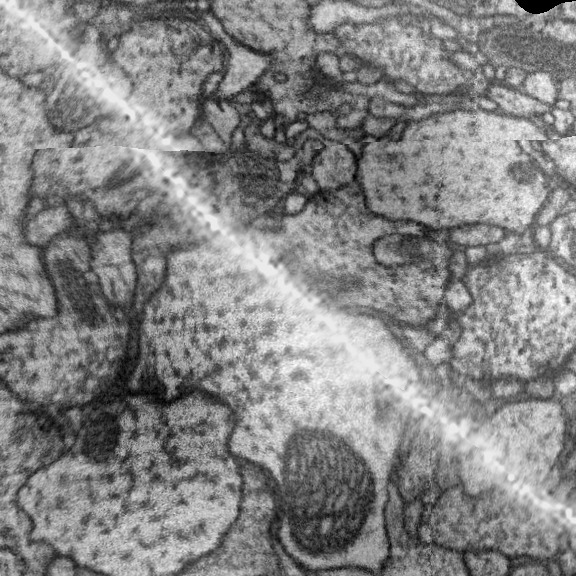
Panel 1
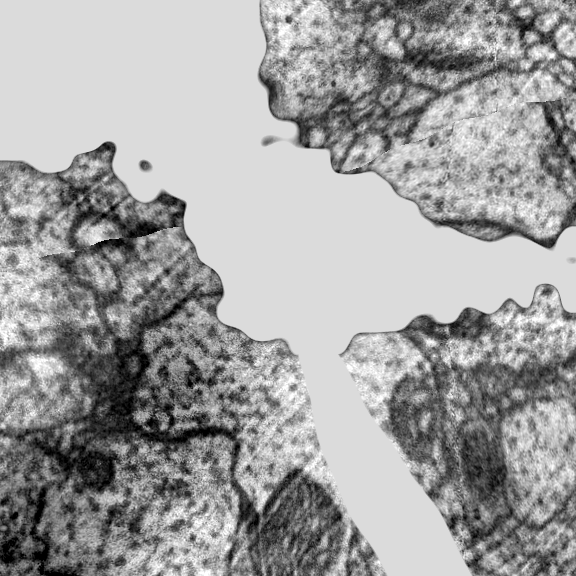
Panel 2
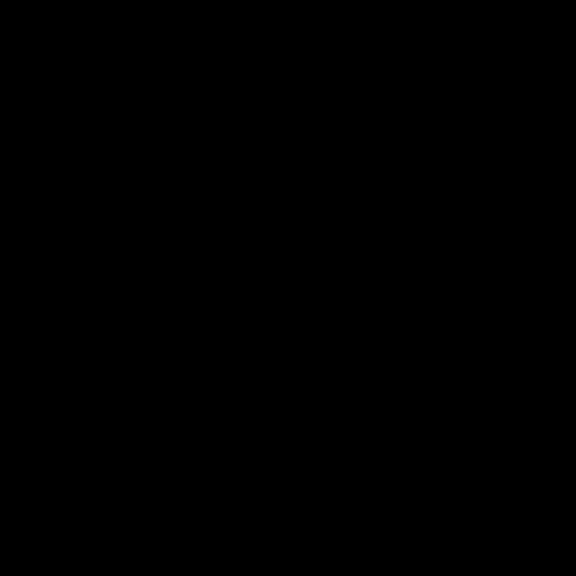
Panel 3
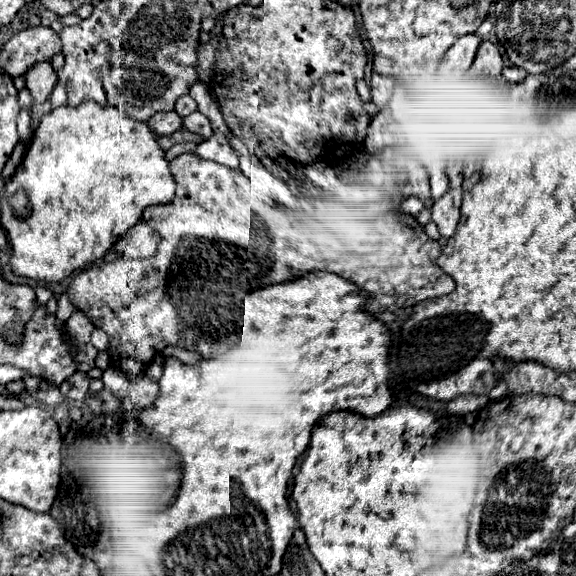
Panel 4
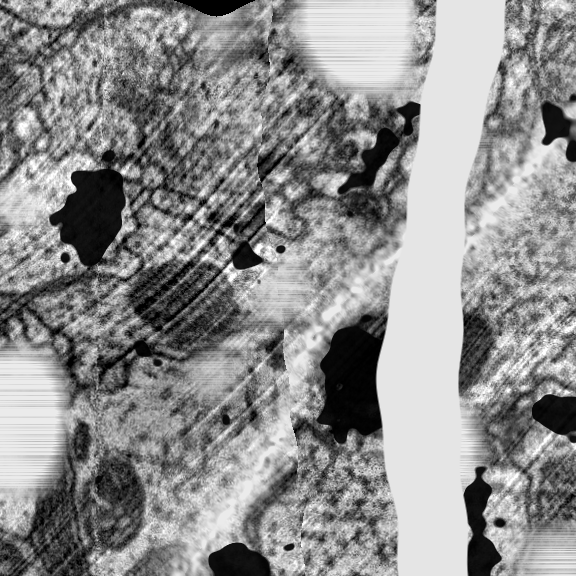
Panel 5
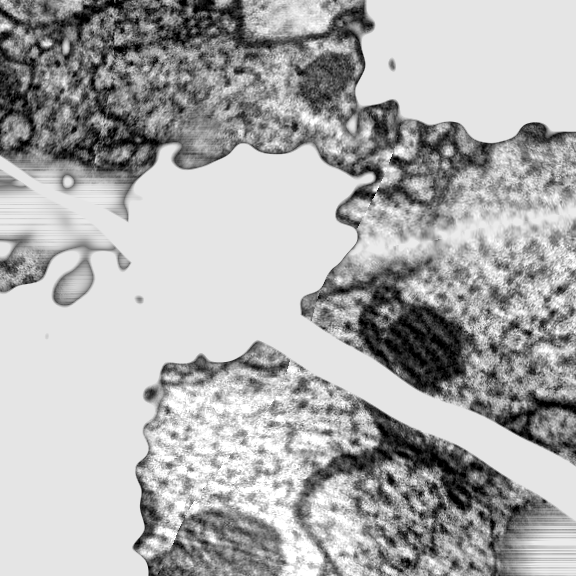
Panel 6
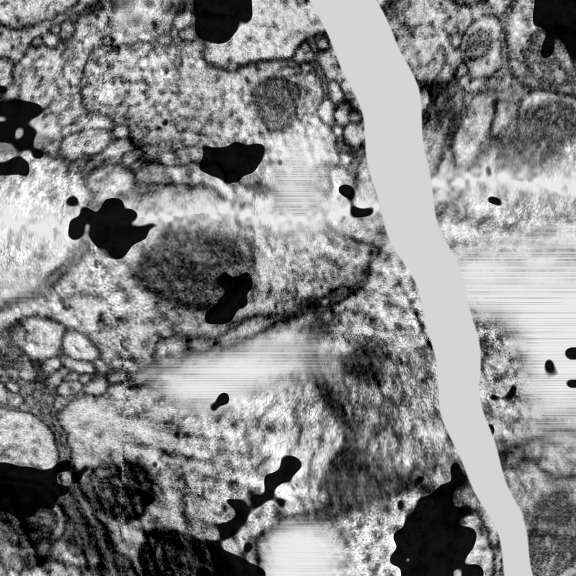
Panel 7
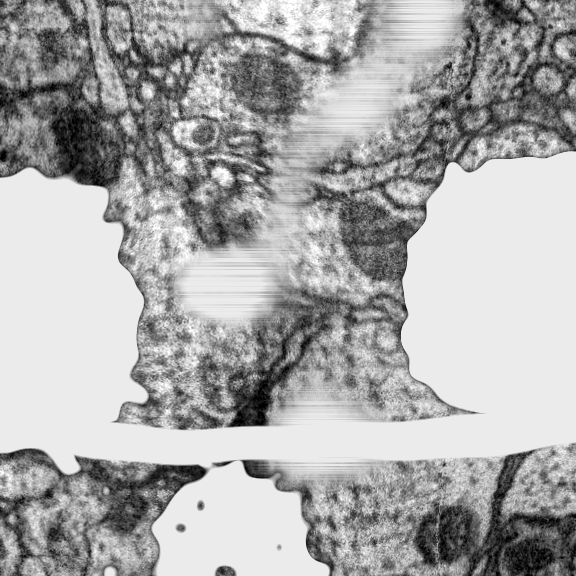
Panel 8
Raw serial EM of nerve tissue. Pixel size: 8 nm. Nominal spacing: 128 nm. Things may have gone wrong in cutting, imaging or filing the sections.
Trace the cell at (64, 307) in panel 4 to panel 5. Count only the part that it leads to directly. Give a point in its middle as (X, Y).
(14, 327)

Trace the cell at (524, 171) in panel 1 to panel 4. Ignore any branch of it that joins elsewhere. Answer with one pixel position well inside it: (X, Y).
(85, 181)

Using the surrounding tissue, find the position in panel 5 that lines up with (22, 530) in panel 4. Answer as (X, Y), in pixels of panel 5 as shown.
(9, 557)

